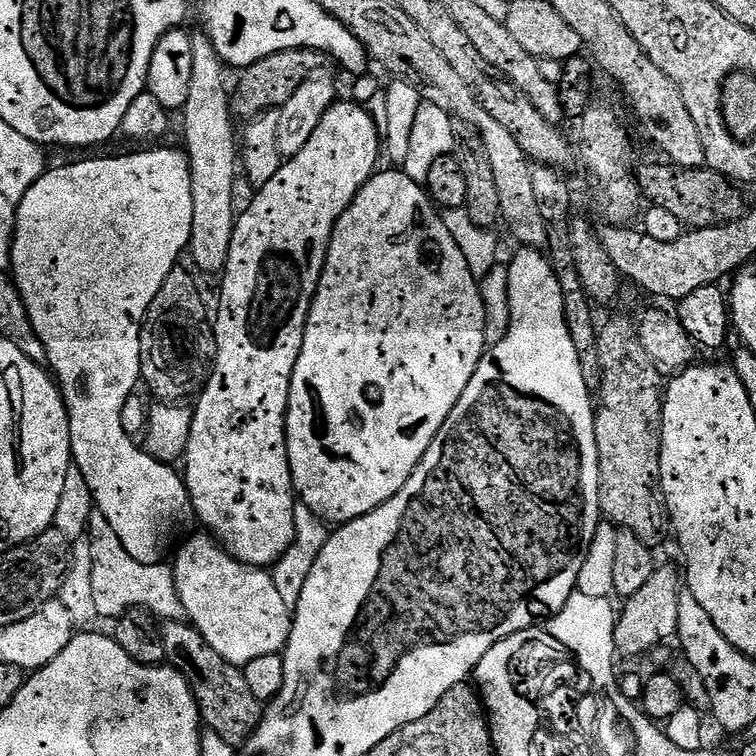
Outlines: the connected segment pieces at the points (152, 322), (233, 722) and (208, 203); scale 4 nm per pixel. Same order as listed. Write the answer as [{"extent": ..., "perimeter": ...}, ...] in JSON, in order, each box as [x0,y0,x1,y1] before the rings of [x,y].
[{"extent":[140,266,216,402],"perimeter":[[[178,266],[170,274],[166,274],[166,282],[162,282],[162,290],[158,290],[158,294],[154,294],[154,302],[150,302],[148,313],[144,316],[144,323],[140,325],[140,379],[143,387],[148,387],[150,391],[156,395],[155,399],[160,402],[184,402],[189,398],[195,397],[197,393],[203,389],[208,383],[208,377],[212,371],[214,357],[216,354],[216,338],[214,335],[213,325],[210,323],[210,308],[204,305],[204,296],[200,293],[200,288],[196,285],[196,280],[190,273],[184,269],[184,266]]]},{"extent":[160,620,262,746],"perimeter":[[[166,620],[160,624],[164,643],[164,658],[171,667],[186,678],[200,707],[200,719],[211,731],[218,734],[227,744],[240,746],[256,731],[262,715],[262,702],[254,698],[250,686],[246,686],[243,671],[237,665],[226,662],[206,638],[191,623],[179,620]]]},{"extent":[182,34,238,273],"perimeter":[[[206,34],[192,36],[194,66],[190,73],[190,94],[182,109],[184,144],[188,153],[190,190],[194,198],[194,222],[187,251],[204,272],[223,273],[230,242],[234,234],[236,208],[236,176],[238,180],[238,132],[232,129],[234,117],[230,103],[230,84],[224,81],[226,65],[214,50]]]}]

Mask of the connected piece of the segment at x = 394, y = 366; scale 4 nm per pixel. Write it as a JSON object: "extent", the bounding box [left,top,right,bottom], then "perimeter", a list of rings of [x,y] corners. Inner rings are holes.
{"extent":[286,170,486,526],"perimeter":[[[380,170],[373,174],[364,183],[362,190],[358,190],[354,202],[342,214],[342,218],[336,220],[324,272],[320,276],[318,290],[310,306],[302,338],[302,350],[298,354],[298,362],[294,366],[290,382],[286,431],[292,486],[296,490],[299,503],[306,505],[315,516],[332,526],[370,514],[375,508],[394,498],[394,494],[398,494],[402,486],[406,486],[410,474],[414,474],[426,450],[430,450],[430,442],[434,442],[438,430],[442,430],[446,418],[450,418],[450,410],[458,406],[462,390],[466,390],[470,378],[474,378],[474,370],[478,370],[478,362],[486,351],[486,310],[482,306],[480,281],[474,278],[474,274],[470,274],[470,266],[466,266],[466,258],[462,255],[462,250],[458,250],[458,242],[450,238],[450,230],[446,230],[444,217],[432,203],[427,191],[402,170],[390,171],[394,172]]]}

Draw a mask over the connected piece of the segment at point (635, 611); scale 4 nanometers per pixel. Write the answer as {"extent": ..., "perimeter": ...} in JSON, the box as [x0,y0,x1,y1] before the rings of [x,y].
{"extent":[614,566,681,657],"perimeter":[[[657,566],[654,574],[650,574],[650,578],[642,585],[642,590],[623,601],[624,609],[619,609],[614,630],[616,650],[621,657],[651,653],[652,649],[661,647],[675,637],[678,626],[678,598],[681,591],[681,573],[679,576],[672,568]]]}

